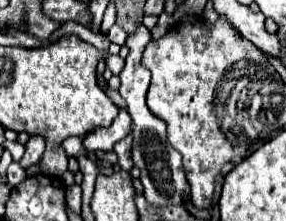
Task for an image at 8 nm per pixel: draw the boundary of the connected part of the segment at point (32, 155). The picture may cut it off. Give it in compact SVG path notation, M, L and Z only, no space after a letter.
M32 136L32 138L28 140L26 152L24 152L24 160L28 160L28 162L20 162L20 166L22 166L24 170L28 170L32 164L36 164L36 162L40 160L42 152L44 152L44 138Z

